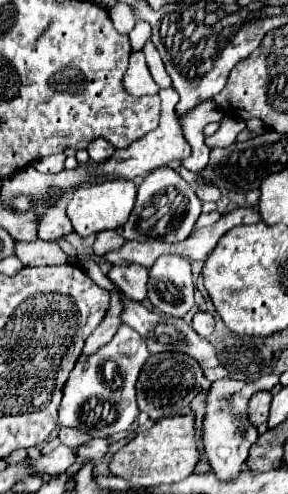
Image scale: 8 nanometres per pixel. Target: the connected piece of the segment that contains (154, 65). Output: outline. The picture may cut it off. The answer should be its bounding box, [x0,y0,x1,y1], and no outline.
[142,41,172,89]

